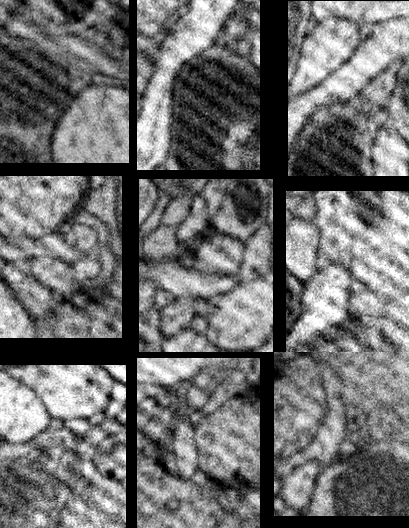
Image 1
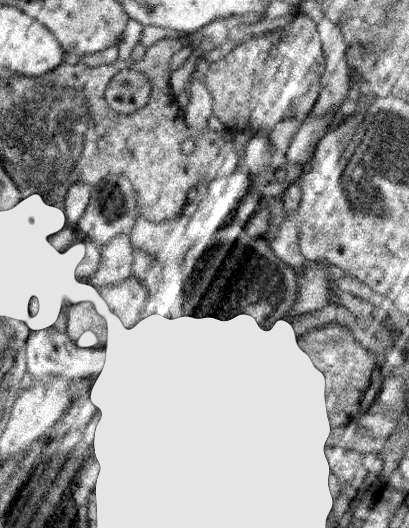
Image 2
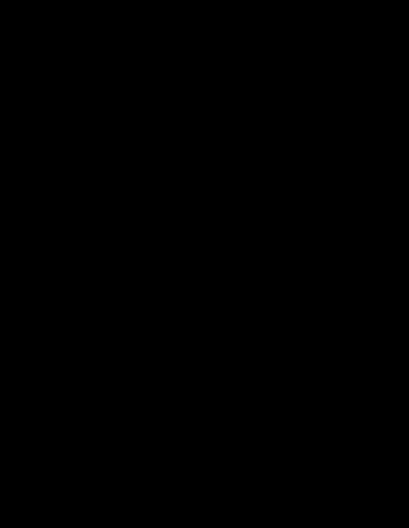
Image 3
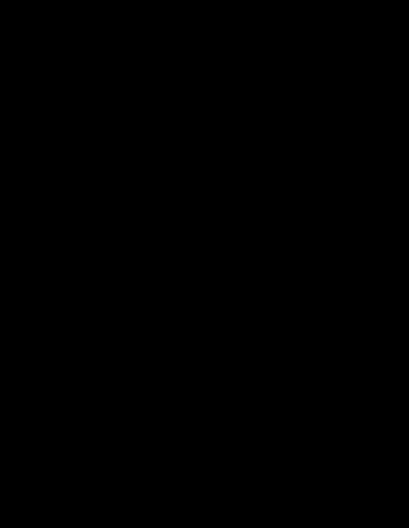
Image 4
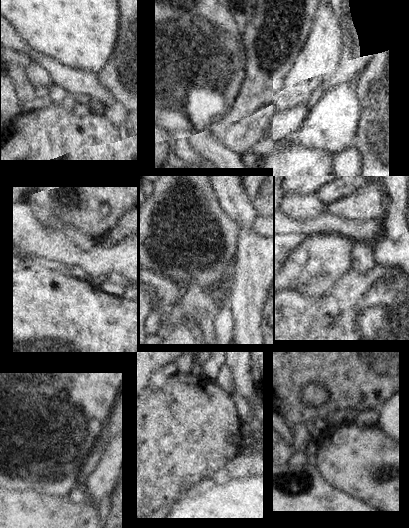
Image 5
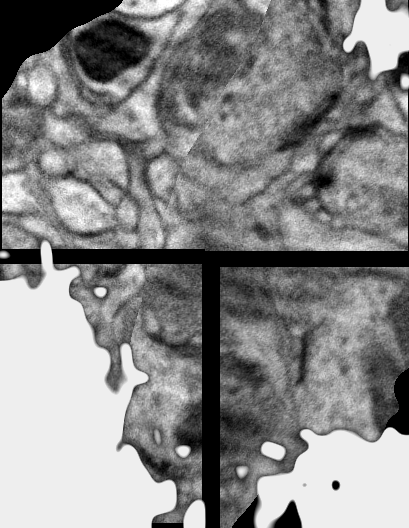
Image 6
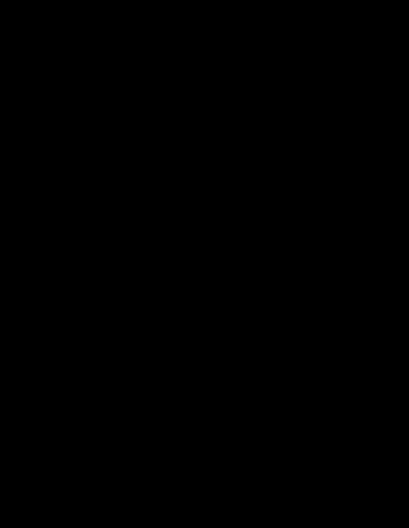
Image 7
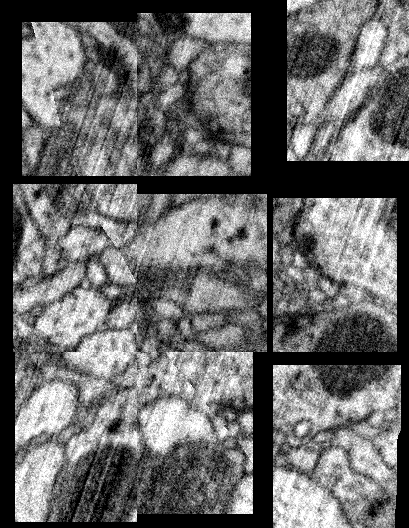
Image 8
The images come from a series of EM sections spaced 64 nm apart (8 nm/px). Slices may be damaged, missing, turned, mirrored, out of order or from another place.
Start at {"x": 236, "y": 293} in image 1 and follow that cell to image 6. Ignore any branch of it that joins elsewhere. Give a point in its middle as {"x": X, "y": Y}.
{"x": 82, "y": 211}

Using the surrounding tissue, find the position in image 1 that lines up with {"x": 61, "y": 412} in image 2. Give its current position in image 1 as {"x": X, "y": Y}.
{"x": 349, "y": 60}

